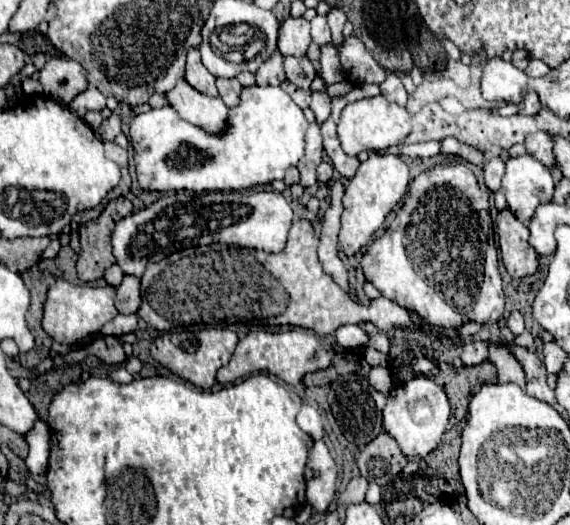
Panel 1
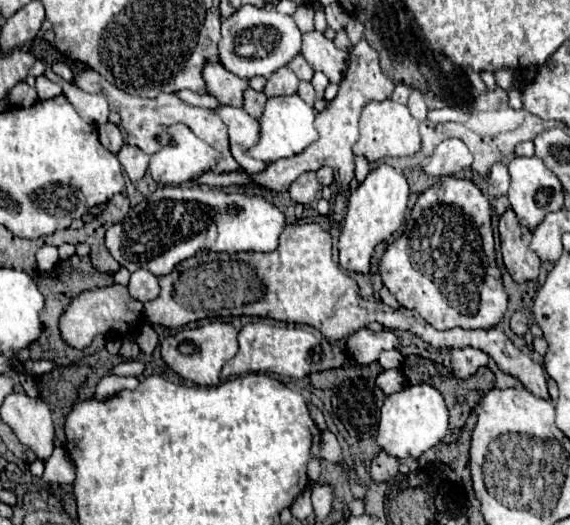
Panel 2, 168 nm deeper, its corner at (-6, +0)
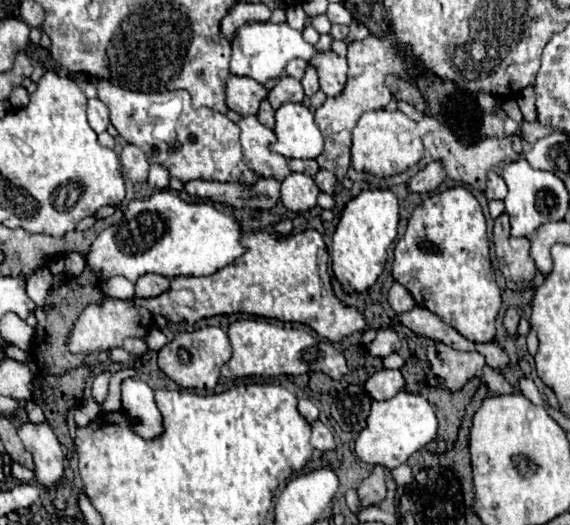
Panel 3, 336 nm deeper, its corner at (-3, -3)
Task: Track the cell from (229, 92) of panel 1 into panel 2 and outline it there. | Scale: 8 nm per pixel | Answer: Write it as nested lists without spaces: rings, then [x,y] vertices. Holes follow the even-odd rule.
[[[247,88],[247,92],[245,92],[245,106],[243,106],[247,114],[251,114],[255,118],[261,118],[265,102],[267,102],[267,96],[263,92],[255,92],[253,88]]]

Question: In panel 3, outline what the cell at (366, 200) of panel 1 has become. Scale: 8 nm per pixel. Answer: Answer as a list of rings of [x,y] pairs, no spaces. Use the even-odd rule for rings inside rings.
[[[364,189],[342,211],[332,237],[332,271],[344,291],[366,291],[384,271],[388,247],[398,235],[398,197],[390,189]],[[336,259],[336,263],[334,263]]]

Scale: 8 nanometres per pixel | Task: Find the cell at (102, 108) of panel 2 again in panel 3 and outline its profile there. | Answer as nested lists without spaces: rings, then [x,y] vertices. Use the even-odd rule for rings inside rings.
[[[88,99],[88,123],[96,133],[106,131],[106,127],[110,125],[108,107],[100,99]]]

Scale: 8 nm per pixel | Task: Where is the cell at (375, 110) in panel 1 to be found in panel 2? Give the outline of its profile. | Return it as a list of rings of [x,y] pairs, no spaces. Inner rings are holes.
[[[393,100],[383,102],[369,102],[359,118],[359,140],[353,148],[357,156],[365,156],[369,162],[381,158],[401,158],[413,156],[421,150],[421,136],[419,136],[419,120],[415,120],[407,106],[397,104]]]

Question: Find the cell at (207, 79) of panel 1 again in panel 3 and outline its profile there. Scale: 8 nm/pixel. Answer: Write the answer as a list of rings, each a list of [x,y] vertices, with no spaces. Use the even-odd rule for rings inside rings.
[[[230,75],[226,79],[224,91],[226,91],[228,109],[236,111],[238,115],[256,115],[260,101],[266,99],[268,95],[262,83],[250,77],[238,77],[238,75]]]

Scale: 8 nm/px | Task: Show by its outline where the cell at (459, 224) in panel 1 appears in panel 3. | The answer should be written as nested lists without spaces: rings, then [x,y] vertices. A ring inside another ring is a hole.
[[[462,185],[448,187],[444,191],[428,195],[412,213],[408,221],[408,229],[404,237],[396,243],[392,277],[414,297],[418,307],[424,307],[448,325],[452,325],[466,339],[476,343],[486,343],[494,339],[496,333],[496,317],[502,305],[500,287],[496,285],[496,277],[490,265],[488,253],[488,235],[486,235],[486,219],[476,197]]]

